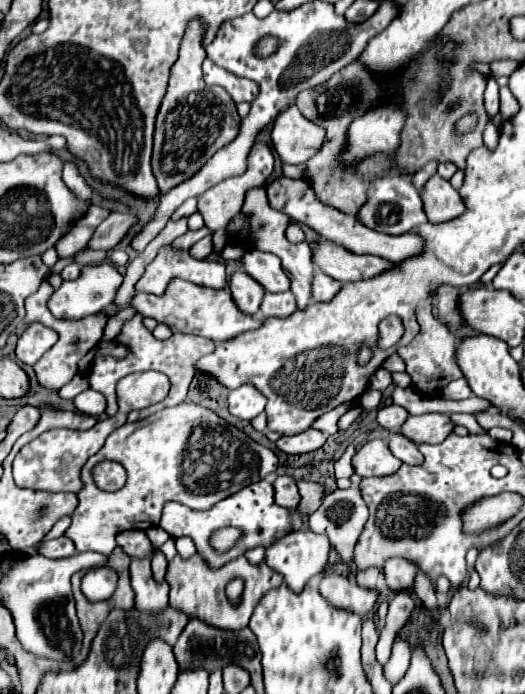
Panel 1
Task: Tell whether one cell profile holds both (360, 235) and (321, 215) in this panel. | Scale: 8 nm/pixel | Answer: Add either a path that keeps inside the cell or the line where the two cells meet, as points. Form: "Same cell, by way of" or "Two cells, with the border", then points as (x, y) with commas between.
Same cell, by way of (340, 232)

